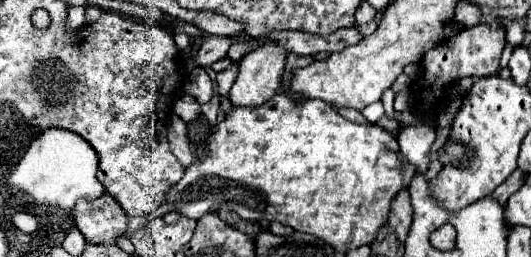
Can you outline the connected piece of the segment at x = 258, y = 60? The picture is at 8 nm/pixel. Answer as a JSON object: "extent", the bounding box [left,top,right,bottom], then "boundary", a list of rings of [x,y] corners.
{"extent":[229,44,287,108],"boundary":[[[267,44],[255,52],[249,52],[239,62],[237,78],[229,90],[229,100],[233,106],[255,108],[271,100],[281,82],[287,52]]]}

